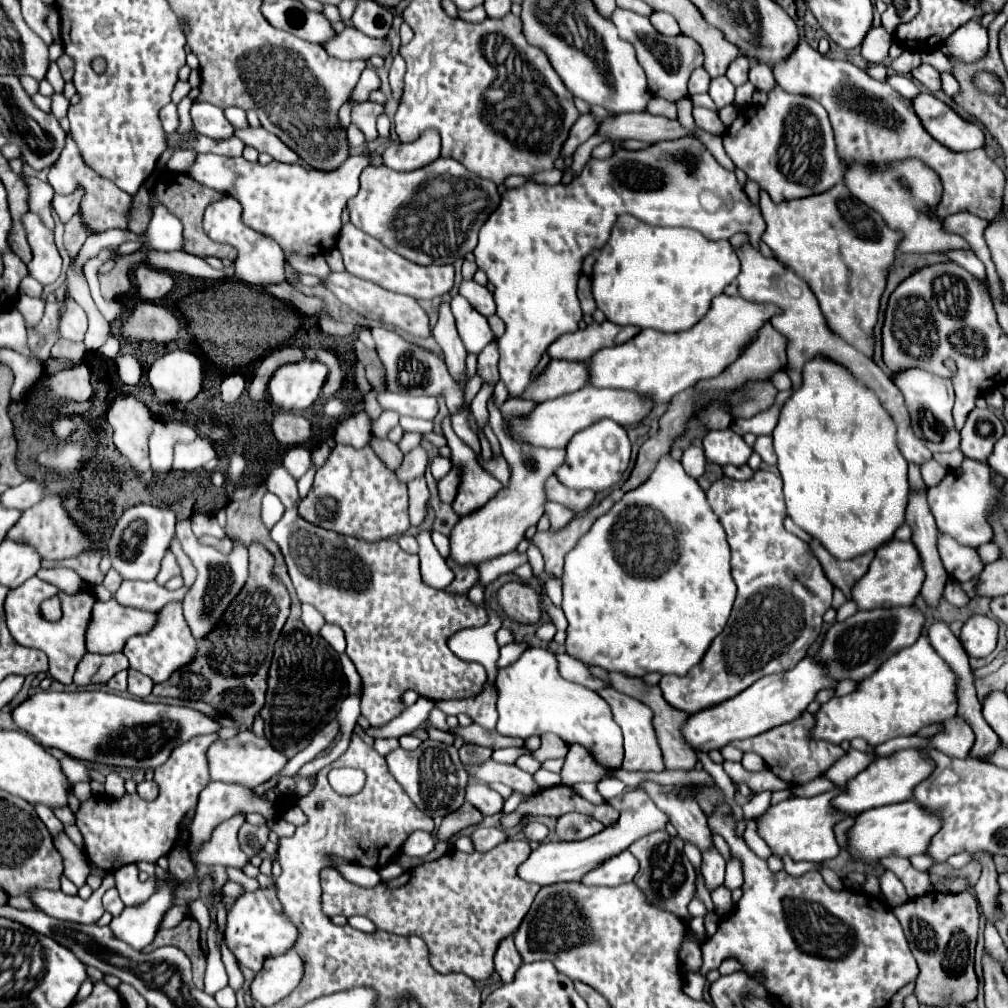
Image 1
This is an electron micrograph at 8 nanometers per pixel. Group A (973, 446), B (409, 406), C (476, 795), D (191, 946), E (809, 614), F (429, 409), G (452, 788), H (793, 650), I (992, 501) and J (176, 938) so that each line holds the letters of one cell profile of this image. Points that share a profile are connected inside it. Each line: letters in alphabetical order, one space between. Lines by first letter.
A
B F
C
D J
E H
G
I

